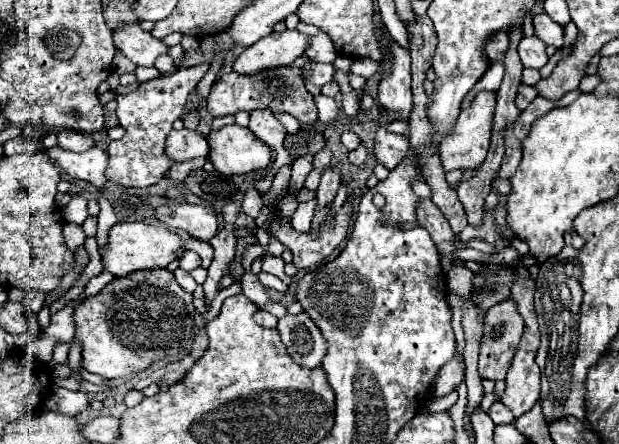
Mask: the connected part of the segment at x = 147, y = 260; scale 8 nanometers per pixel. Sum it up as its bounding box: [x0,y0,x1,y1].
[99,221,183,277]

